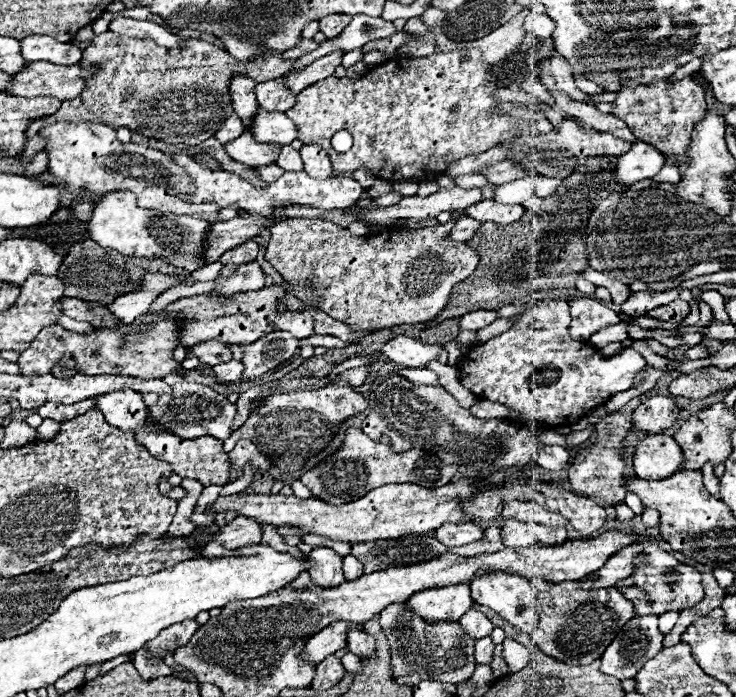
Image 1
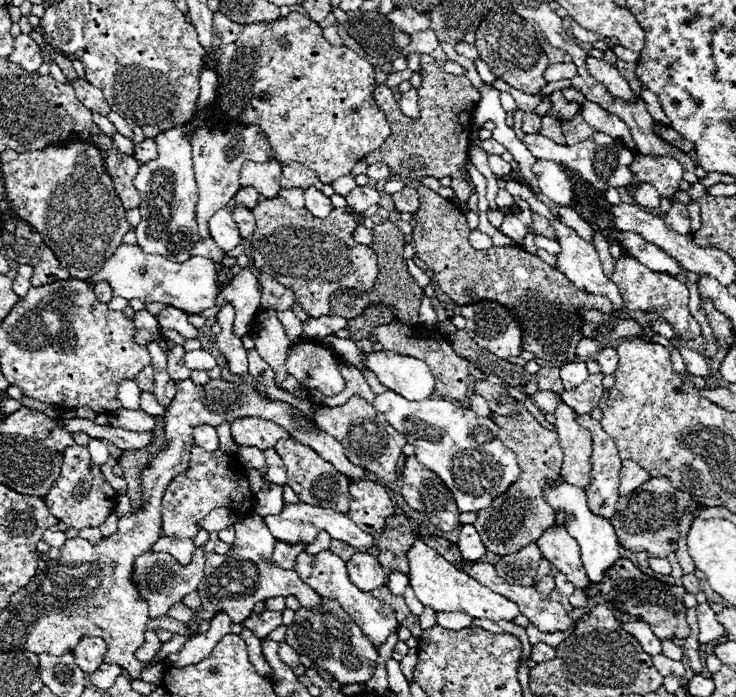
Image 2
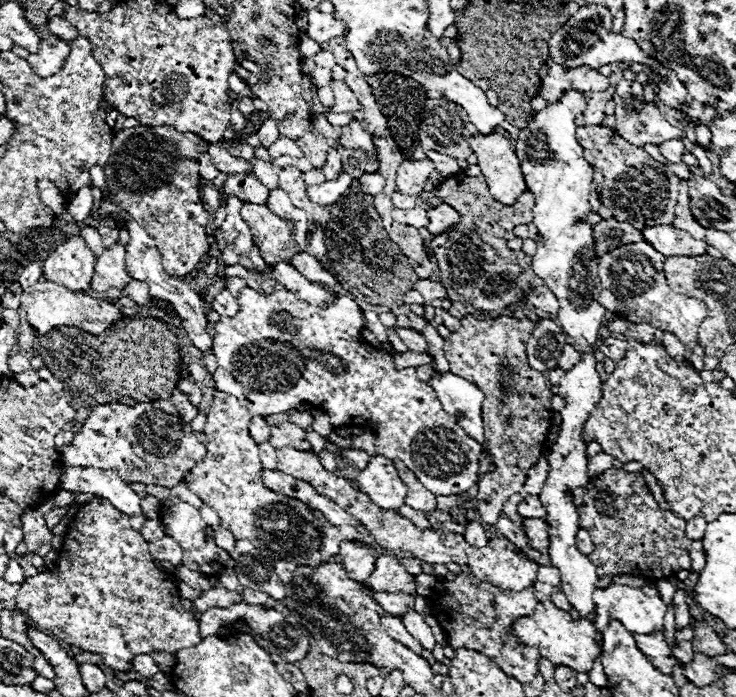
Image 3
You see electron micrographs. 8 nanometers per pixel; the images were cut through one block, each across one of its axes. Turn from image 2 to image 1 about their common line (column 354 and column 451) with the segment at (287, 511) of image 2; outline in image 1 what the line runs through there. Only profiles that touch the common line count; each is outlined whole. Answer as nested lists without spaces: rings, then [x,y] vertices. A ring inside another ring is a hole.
[[[462,522],[462,524],[444,524],[444,528],[438,528],[438,532],[434,532],[436,540],[446,544],[446,546],[464,546],[464,544],[472,544],[484,538],[484,530],[480,526],[476,526],[474,522]]]

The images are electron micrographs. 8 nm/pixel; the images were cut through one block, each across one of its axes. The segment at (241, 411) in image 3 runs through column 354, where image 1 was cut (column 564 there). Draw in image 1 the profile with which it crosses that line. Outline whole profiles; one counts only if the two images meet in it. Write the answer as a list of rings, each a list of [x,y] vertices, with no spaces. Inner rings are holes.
[[[506,520],[502,526],[502,540],[504,540],[504,546],[510,546],[510,548],[530,548],[534,544],[556,546],[556,544],[566,542],[566,528],[550,528],[550,526],[540,526],[540,524],[520,524],[516,520],[510,520],[510,522]]]

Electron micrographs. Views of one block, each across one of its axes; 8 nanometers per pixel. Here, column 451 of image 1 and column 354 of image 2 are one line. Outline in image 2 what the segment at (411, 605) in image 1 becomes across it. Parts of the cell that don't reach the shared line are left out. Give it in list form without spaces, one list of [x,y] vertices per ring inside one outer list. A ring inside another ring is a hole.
[[[326,550],[326,552],[320,552],[320,554],[316,554],[316,556],[310,556],[310,554],[302,552],[302,554],[296,558],[294,570],[296,570],[298,576],[300,576],[302,580],[306,580],[306,584],[310,584],[310,588],[314,588],[320,596],[338,600],[340,606],[352,616],[352,620],[362,628],[362,632],[368,636],[368,640],[370,640],[376,648],[380,648],[380,646],[386,642],[386,638],[388,638],[392,632],[396,632],[396,628],[400,626],[400,624],[396,622],[394,610],[392,610],[386,602],[374,598],[370,592],[358,590],[358,588],[350,582],[348,570],[346,570],[346,562],[344,562],[338,554]]]

